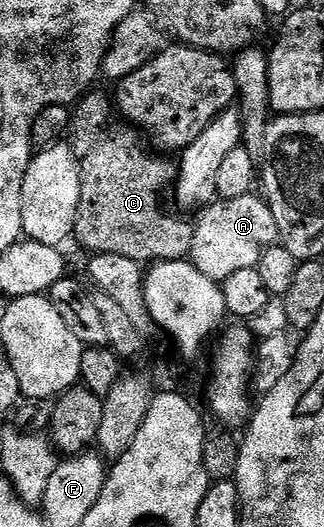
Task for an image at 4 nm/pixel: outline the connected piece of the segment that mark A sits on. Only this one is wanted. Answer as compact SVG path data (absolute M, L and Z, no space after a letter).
M255 197L240 198L237 202L216 201L206 207L198 215L199 222L194 223L195 235L189 260L214 282L223 283L233 276L233 272L241 272L241 268L258 267L261 256L265 256L269 247L279 242L273 212L262 197Z

